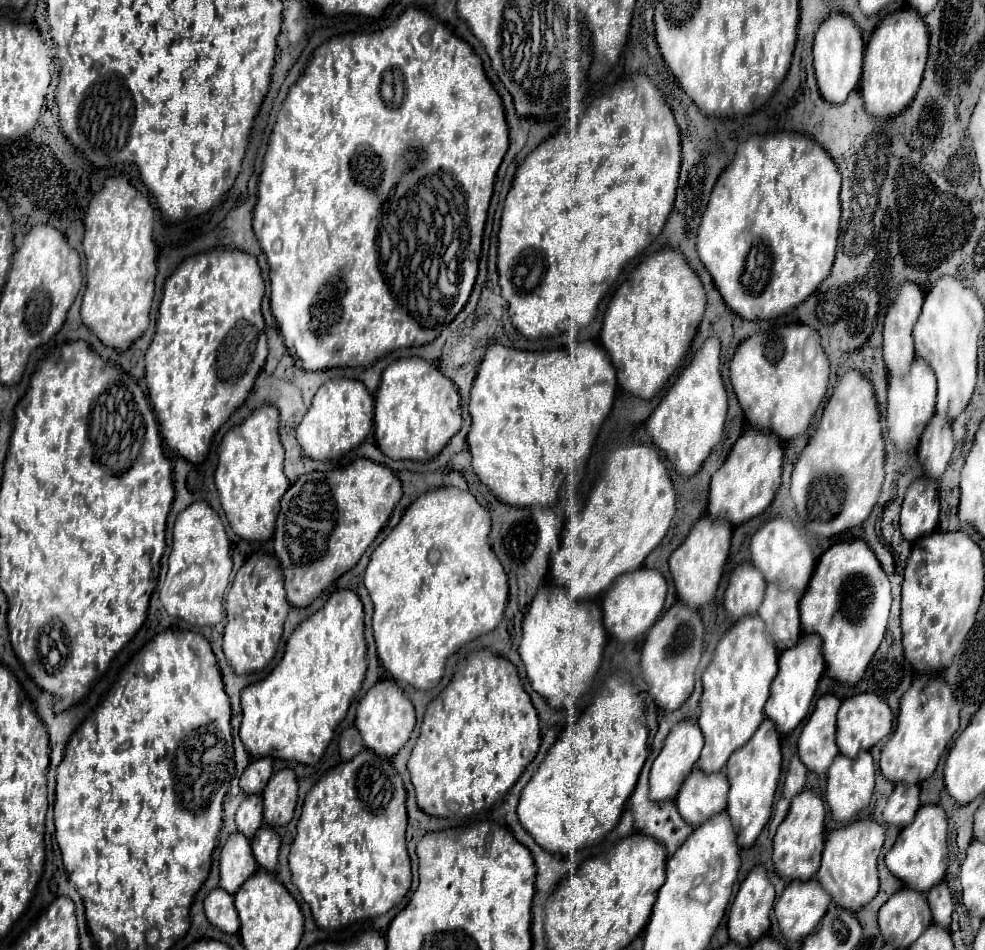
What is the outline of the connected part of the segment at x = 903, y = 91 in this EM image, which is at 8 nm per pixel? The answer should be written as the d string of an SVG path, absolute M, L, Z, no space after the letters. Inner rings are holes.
M902 8L886 14L874 34L870 36L864 52L864 68L860 90L866 110L874 116L896 116L916 96L922 82L922 72L928 60L928 30L922 16L914 8Z

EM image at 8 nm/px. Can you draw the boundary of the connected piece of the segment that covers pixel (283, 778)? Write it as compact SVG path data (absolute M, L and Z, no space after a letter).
M284 768L268 780L264 792L264 822L268 826L284 826L292 820L296 800L298 800L298 784L296 774L290 768Z

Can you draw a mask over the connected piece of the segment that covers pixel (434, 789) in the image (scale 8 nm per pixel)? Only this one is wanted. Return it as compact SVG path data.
M474 650L454 670L452 680L440 696L428 704L420 736L408 760L410 780L416 790L416 804L432 816L462 820L488 810L506 796L524 768L534 760L540 746L540 720L530 696L524 692L514 664L494 652Z

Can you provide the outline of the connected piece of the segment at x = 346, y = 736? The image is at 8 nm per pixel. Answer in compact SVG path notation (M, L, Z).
M354 726L342 730L340 740L338 740L338 750L340 750L340 758L342 758L342 760L350 760L350 758L354 758L358 752L364 750L364 742L362 742L362 738L360 738L360 732L358 732Z

